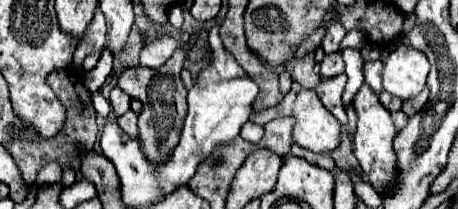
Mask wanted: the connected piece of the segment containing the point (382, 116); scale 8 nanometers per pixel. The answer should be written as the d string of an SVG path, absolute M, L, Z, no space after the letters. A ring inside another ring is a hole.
M364 82L358 94L354 96L354 110L358 114L358 128L354 136L354 154L358 158L358 164L366 176L366 180L376 188L388 188L392 186L396 166L394 166L394 148L392 148L392 138L396 134L396 128L392 124L390 112L380 104L378 96L372 92L372 88Z

